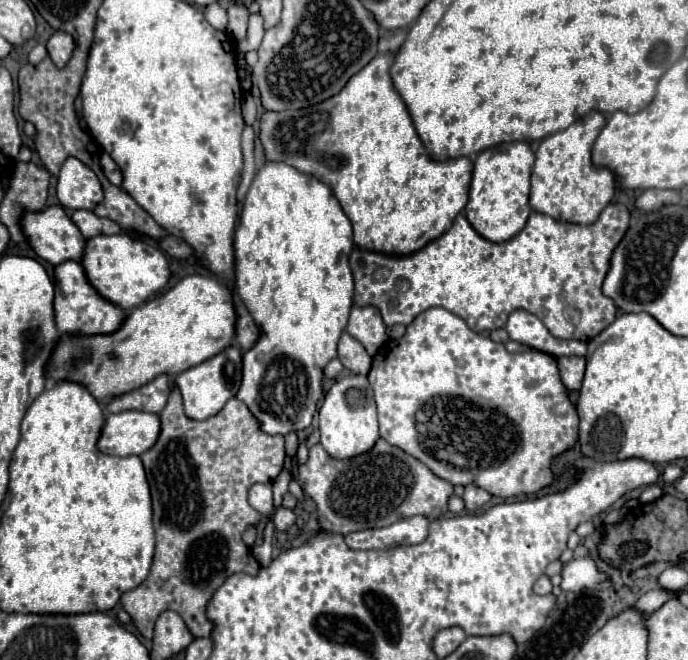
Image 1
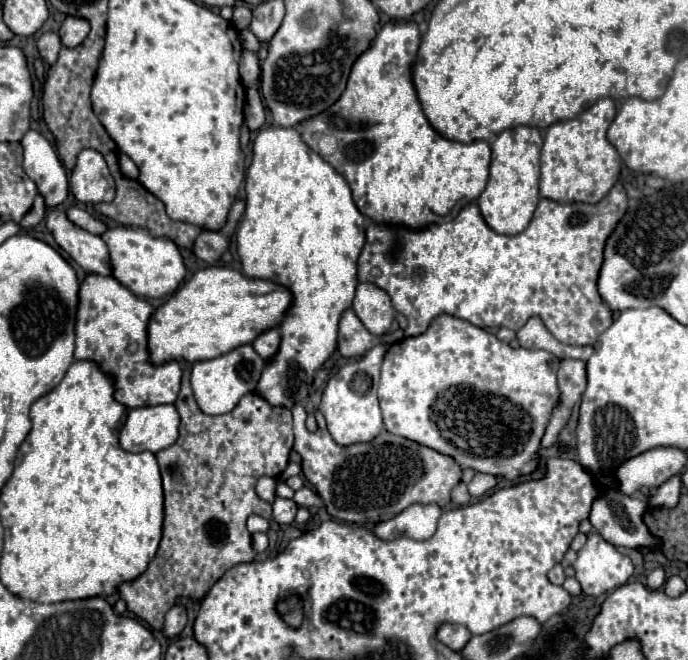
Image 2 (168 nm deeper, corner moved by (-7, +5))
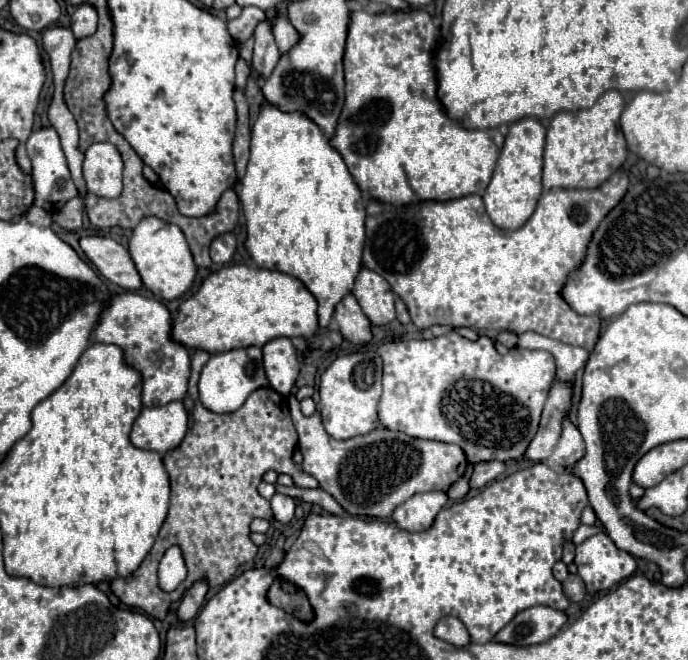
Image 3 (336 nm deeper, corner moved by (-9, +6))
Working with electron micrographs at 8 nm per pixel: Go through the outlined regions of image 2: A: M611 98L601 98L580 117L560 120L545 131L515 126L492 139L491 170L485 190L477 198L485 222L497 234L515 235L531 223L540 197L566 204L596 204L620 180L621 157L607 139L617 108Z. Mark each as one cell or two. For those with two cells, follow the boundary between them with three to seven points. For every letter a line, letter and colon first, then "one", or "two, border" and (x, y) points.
A: two, border (543, 132), (543, 141), (539, 153), (538, 194), (540, 196)

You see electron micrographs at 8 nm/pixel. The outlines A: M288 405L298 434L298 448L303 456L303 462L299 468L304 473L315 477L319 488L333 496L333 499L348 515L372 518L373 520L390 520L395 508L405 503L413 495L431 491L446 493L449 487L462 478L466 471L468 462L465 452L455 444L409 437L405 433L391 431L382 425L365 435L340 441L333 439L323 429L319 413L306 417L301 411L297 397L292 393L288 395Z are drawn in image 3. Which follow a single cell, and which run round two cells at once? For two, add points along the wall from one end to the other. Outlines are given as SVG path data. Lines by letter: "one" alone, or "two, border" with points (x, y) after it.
A: one

